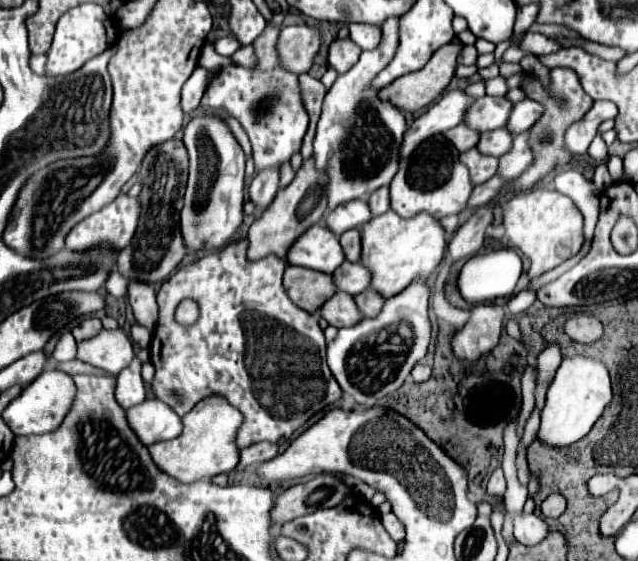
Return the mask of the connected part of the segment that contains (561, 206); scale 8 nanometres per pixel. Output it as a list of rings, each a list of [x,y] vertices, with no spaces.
[[[538,186],[524,192],[516,192],[506,202],[504,208],[506,234],[502,238],[502,244],[508,248],[520,248],[530,258],[528,276],[536,278],[580,252],[584,244],[582,226],[584,218],[570,198],[560,194],[558,190]]]

